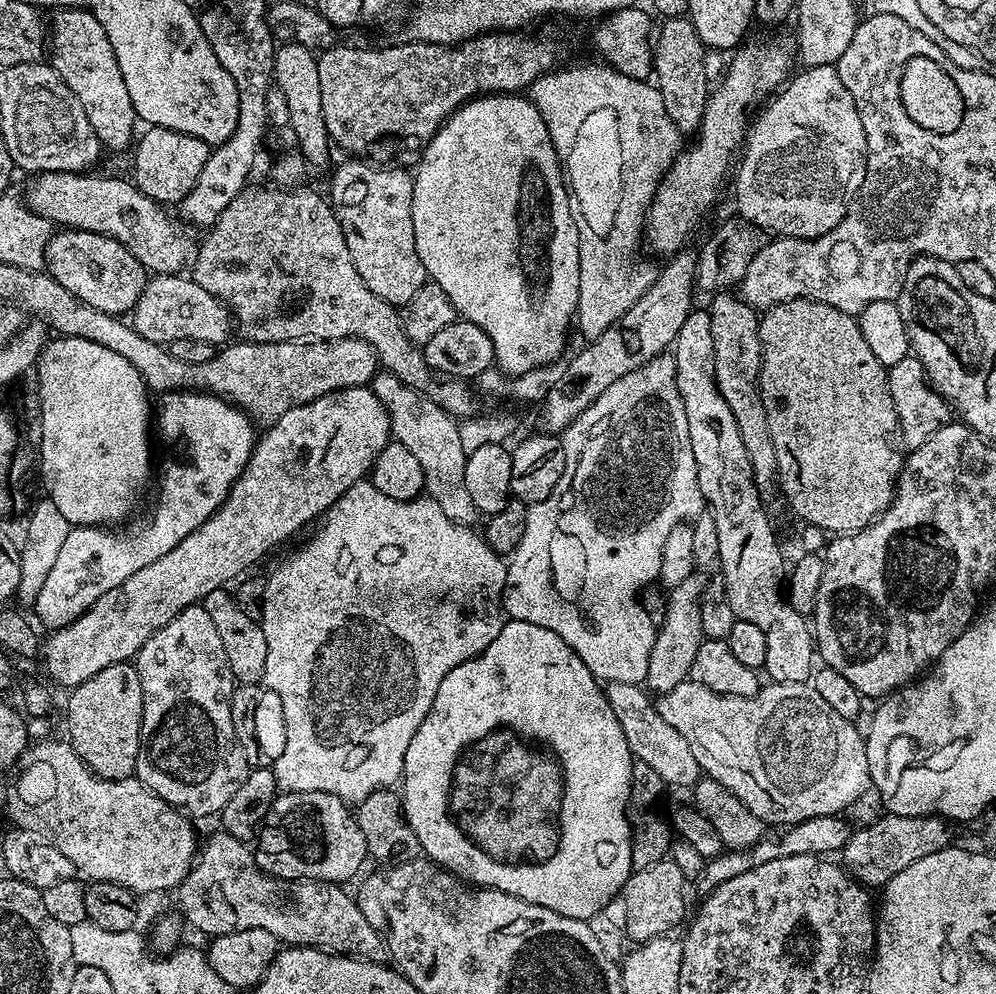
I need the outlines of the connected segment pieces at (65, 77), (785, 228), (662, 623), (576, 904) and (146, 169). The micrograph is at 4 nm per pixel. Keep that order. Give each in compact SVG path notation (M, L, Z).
M62 8L53 16L56 17L50 20L52 68L60 75L62 82L66 82L70 90L74 90L74 98L82 102L82 110L86 110L86 118L90 118L90 126L94 126L94 134L100 139L101 145L105 149L114 148L118 152L123 148L131 149L137 135L138 117L134 110L134 102L130 102L130 90L126 90L126 78L122 78L122 70L118 70L114 46L110 46L110 38L106 38L106 30L102 30L102 22L98 22L98 18L94 18L94 14L86 8Z
M814 66L798 72L767 101L768 109L757 120L755 117L751 121L734 172L736 208L740 211L737 212L739 219L749 220L765 234L817 240L842 222L848 205L856 199L866 174L868 147L862 118L858 118L858 106L854 106L850 90L842 86L842 78L838 78L835 66Z
M693 574L690 578L685 578L680 585L667 589L668 601L664 604L664 617L659 617L654 646L650 646L650 666L646 670L644 684L647 691L652 694L663 694L674 690L684 680L692 675L694 658L698 654L698 646L702 646L705 637L702 634L702 606L700 600L704 597L705 577L700 574Z
M509 619L502 626L498 638L494 638L482 654L454 666L454 670L442 678L442 686L438 686L438 694L434 694L434 706L430 706L430 714L422 720L422 726L410 742L410 750L404 759L404 817L410 830L418 834L421 853L469 885L502 890L531 904L546 906L546 910L554 910L566 918L589 920L623 893L624 883L634 871L630 858L632 827L628 825L633 763L626 734L622 734L622 726L618 726L618 718L614 718L614 712L610 710L601 681L586 670L586 662L582 662L582 658L578 658L578 654L574 654L574 650L570 650L558 634L554 634L554 630L534 626L534 622Z
M149 127L147 131L134 144L136 161L132 164L131 173L134 183L142 190L142 194L161 206L179 205L180 200L194 190L194 182L198 182L198 174L202 174L202 166L206 166L208 161L210 146L202 142L202 138L194 138L178 130Z

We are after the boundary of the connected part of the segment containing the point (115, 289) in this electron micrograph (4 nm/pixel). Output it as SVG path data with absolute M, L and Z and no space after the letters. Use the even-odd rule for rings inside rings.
M77 228L53 231L44 258L48 275L54 277L62 286L66 286L70 294L74 294L94 310L102 310L111 316L123 317L131 313L150 279L149 273L140 265L138 258L134 258L134 254L130 254L130 250L122 246L122 242Z

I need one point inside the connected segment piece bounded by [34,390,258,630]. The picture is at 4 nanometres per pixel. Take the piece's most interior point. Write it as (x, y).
(218, 438)

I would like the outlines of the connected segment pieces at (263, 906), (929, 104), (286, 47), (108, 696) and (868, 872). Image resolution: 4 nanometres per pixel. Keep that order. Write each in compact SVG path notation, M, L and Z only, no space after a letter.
M217 830L205 844L203 841L192 868L180 887L175 889L174 896L180 903L179 915L185 921L188 919L198 931L205 932L208 938L257 928L270 930L270 934L274 934L274 938L284 946L321 948L336 956L355 956L362 960L379 961L386 952L382 933L374 930L370 922L366 922L366 914L362 914L355 899L351 895L347 896L344 891L339 884L327 884L321 880L277 880L275 876L261 872L253 849L245 841L234 838L229 832Z
M914 52L904 62L898 62L898 102L904 110L904 116L920 130L950 132L952 128L960 128L966 124L966 116L970 114L970 98L964 96L956 72L950 68L951 55L946 58L940 58L940 55Z
M296 43L279 45L275 49L273 81L286 97L290 110L288 128L296 135L295 147L311 167L313 164L316 168L324 168L328 155L334 152L334 145L326 130L326 118L322 116L322 86L317 62L317 55L311 48Z
M125 662L98 670L94 678L86 678L77 688L71 689L68 700L68 736L72 748L88 769L103 780L127 780L135 773L142 730L142 682L135 663Z
M883 815L873 824L868 824L857 832L855 829L842 849L842 864L848 875L869 890L883 889L890 878L894 878L894 874L902 874L902 870L906 870L906 866L911 866L913 862L918 862L918 858L926 858L926 854L934 854L950 844L950 824L947 819L938 816Z

